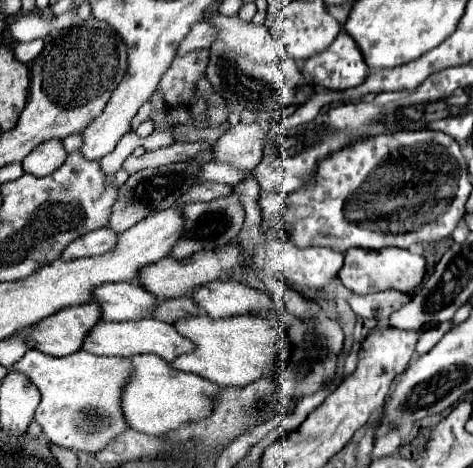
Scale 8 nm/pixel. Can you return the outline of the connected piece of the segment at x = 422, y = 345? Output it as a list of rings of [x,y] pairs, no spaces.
[[[445,321],[433,329],[429,329],[427,333],[421,333],[419,335],[419,341],[417,341],[417,349],[415,349],[415,357],[427,353],[437,341],[441,341],[441,337],[451,329],[451,321]]]

